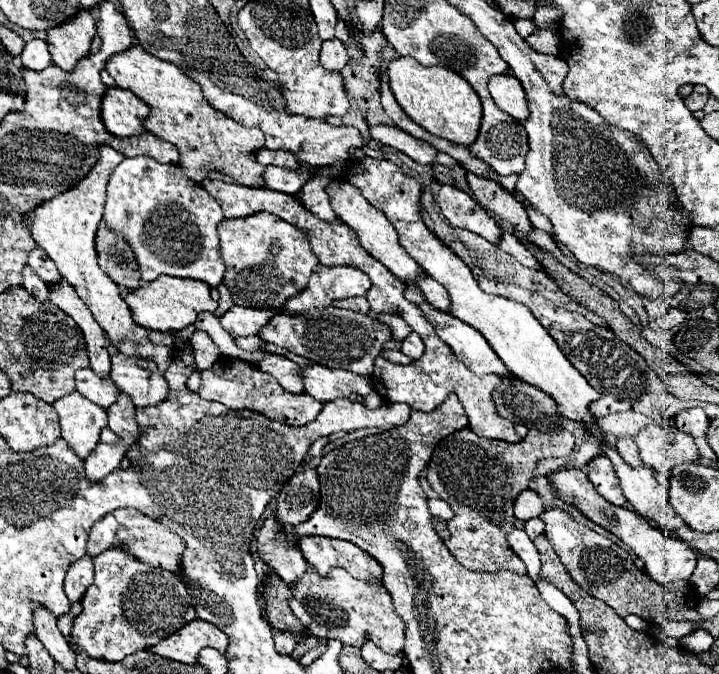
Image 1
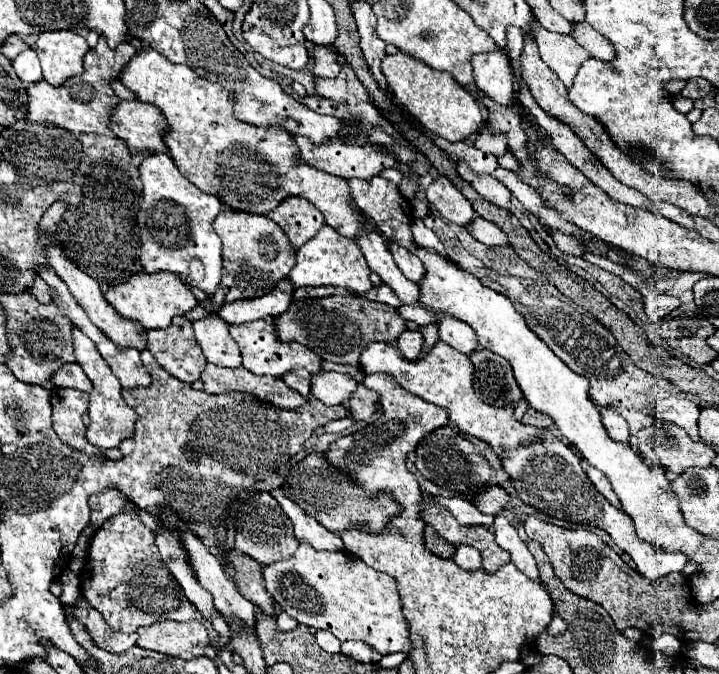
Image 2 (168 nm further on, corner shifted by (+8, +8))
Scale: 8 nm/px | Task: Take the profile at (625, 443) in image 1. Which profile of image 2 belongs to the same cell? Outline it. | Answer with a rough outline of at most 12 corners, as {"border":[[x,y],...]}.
{"border":[[600,407],[602,423],[614,441],[628,443],[628,423],[620,413]]}

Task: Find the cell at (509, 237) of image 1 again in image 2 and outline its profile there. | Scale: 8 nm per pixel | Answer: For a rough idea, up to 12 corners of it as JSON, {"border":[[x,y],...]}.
{"border":[[476,217],[466,231],[486,245],[508,245],[494,223]]}

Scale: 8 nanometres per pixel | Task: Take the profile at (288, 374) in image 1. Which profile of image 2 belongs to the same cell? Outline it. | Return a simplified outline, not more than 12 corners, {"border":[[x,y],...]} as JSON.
{"border":[[296,369],[282,379],[304,397],[310,395],[310,373]]}

